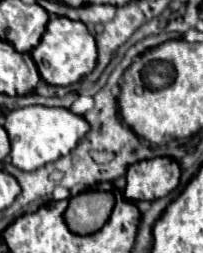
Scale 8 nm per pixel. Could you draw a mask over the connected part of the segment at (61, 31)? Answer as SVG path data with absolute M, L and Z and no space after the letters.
M55 16L49 20L39 46L31 52L41 78L53 86L69 86L79 82L83 76L91 74L97 62L95 38L89 34L83 22L73 22L69 18Z

